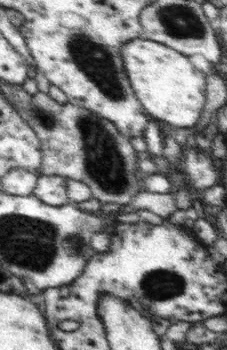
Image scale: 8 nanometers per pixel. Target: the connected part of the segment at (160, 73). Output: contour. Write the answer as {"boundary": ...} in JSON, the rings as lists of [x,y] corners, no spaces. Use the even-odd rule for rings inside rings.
{"boundary":[[[145,37],[124,43],[122,57],[129,83],[151,119],[186,131],[198,123],[206,105],[206,74],[198,71],[188,57]]]}

